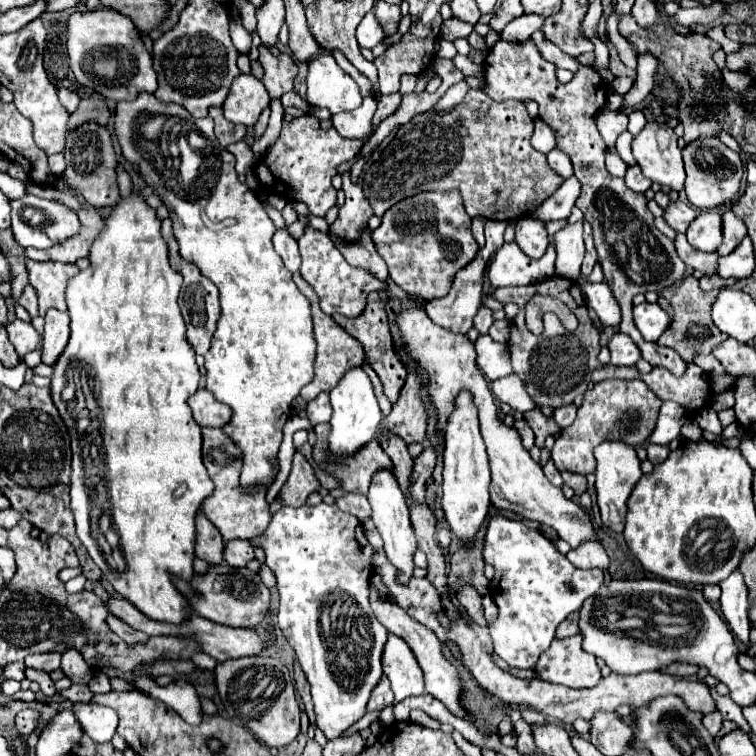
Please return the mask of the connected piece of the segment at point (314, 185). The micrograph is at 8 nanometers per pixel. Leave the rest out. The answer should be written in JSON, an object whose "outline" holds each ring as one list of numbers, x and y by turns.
{"outline":[[306,113,282,125,278,139,266,149,256,177,268,193,282,195,290,201,302,201,308,205,312,215,324,217,326,211,336,205,336,189,330,183,336,175,336,167,354,159,362,145,364,139,346,139,334,127,324,131,320,127,320,119,316,119,312,113]]}

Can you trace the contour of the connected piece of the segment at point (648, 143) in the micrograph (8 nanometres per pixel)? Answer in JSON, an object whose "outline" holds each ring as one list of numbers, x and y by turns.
{"outline":[[648,121,632,141,632,153,642,169,642,175,660,183,662,187,684,189,682,151,676,133,666,123]]}

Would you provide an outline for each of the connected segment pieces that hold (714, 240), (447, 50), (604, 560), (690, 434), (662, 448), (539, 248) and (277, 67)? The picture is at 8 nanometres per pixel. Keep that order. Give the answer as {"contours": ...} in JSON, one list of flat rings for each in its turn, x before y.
{"contours":[[[702,211,688,227,686,237,692,247,702,251,716,251,722,243,722,217,716,211]],[[442,37,436,39,436,43,434,43,434,53,436,53,436,57,448,57,448,59,454,59,454,57,456,57,454,45,452,45,450,41,442,39]],[[596,541,584,543,578,549,570,549,566,553,566,557,568,557,568,561,572,561,572,565,582,567,582,569,592,569,592,567,608,569,610,567,610,559,608,559,604,547]],[[690,419,690,421,686,421,684,427,682,427,682,435,688,437,690,441,698,441,698,439,702,437,702,429,698,427,698,423,696,423,694,419]],[[648,445,648,459,658,465,658,463,664,463,666,457,668,457,670,449,666,445]],[[522,217,516,221,516,243,532,259,540,259,548,249,546,223,534,217]],[[260,47,260,63,264,67,262,83,266,85,272,97,282,97,284,93,292,91,294,77,298,73,298,67,292,57,284,57,284,53,280,53,278,57,272,57,266,51,266,47]]]}

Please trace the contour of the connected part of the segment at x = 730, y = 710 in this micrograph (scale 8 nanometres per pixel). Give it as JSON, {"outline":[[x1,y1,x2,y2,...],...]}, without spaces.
{"outline":[[710,687,710,693,712,693,714,701,718,703,718,709,720,709,722,717,724,717,724,719,732,719,734,723,740,725,740,729,744,729,746,733,750,733,750,725,748,725,748,721,744,719,742,709,740,709,730,697,722,697,722,695,718,695,718,691,716,691,714,687]]}

